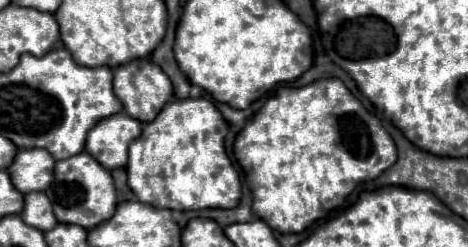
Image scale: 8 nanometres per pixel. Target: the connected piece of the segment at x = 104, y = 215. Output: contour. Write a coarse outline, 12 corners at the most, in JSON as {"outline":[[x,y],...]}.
{"outline":[[86,151],[56,161],[46,195],[60,223],[110,219],[116,187]]}

